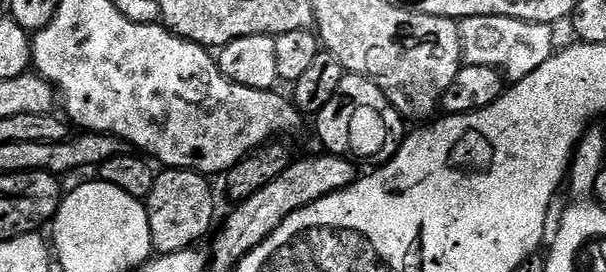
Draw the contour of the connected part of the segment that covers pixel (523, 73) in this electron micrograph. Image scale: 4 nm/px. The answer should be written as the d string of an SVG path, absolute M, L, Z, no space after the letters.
M477 16L474 17L475 44L468 43L465 48L465 56L472 64L488 64L491 68L508 70L511 68L510 79L512 81L524 80L541 62L549 62L549 58L557 51L555 44L555 28L549 24L539 24L537 21L524 20L517 16Z

